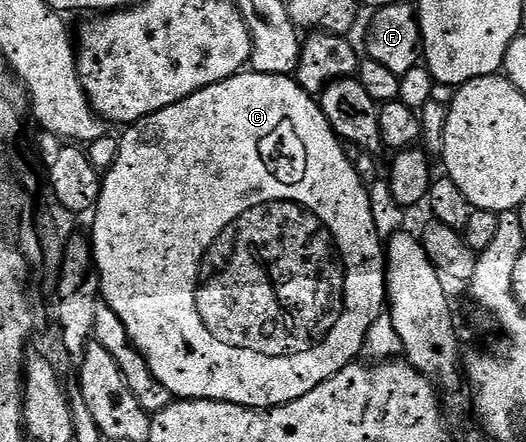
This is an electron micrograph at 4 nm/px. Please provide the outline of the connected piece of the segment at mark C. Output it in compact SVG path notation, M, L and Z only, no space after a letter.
M241 70L222 82L211 84L194 94L190 94L184 100L174 102L149 116L143 116L135 124L125 127L123 132L124 136L119 137L120 157L116 159L112 168L103 173L100 197L96 203L94 215L91 217L91 219L93 218L92 236L90 235L92 258L96 261L96 271L100 273L100 291L103 303L107 307L109 304L116 311L117 316L124 323L125 330L123 329L123 331L126 333L127 339L131 341L136 351L143 356L153 378L173 398L181 400L220 400L224 404L234 404L242 408L257 410L278 408L281 404L297 403L303 396L310 394L310 390L314 390L318 386L322 386L322 382L334 378L334 374L338 374L343 368L348 367L363 353L366 334L370 330L370 326L381 319L386 308L386 280L382 275L382 265L385 263L386 256L382 251L382 244L380 248L382 237L377 232L375 218L372 217L372 197L365 181L361 180L356 172L355 163L350 159L350 156L348 160L347 154L344 153L345 145L341 138L334 133L333 128L328 124L327 118L321 112L321 105L309 93L305 92L291 75L271 76L265 72Z

